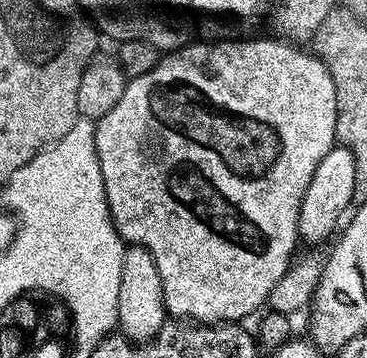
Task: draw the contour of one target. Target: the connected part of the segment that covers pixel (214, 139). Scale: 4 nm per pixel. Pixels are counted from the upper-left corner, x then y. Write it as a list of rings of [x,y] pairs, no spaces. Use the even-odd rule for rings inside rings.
[[[255,37],[252,41],[203,41],[200,45],[184,44],[160,56],[153,71],[130,78],[113,111],[95,122],[97,163],[101,163],[101,179],[105,179],[105,199],[119,236],[127,245],[140,245],[153,255],[157,272],[161,275],[161,291],[168,314],[175,319],[186,319],[200,325],[239,323],[250,313],[258,314],[267,305],[269,291],[277,279],[285,275],[296,256],[295,244],[300,244],[299,212],[305,187],[313,179],[313,171],[329,151],[335,148],[337,138],[337,93],[327,65],[314,52],[298,44],[271,37]]]

